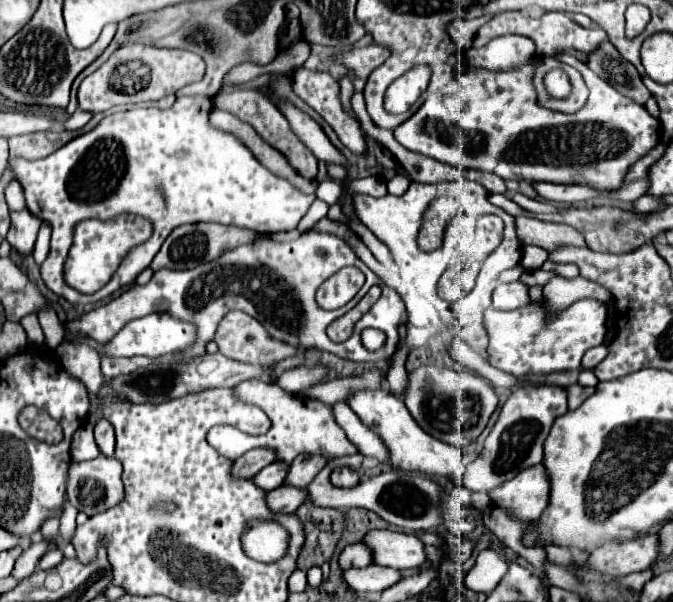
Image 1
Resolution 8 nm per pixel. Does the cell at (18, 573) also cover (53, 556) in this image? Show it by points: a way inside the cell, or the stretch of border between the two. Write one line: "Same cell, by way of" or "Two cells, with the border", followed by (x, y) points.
Two cells, with the border (37, 570), (37, 564), (39, 563), (39, 560), (42, 558), (42, 555), (44, 555), (44, 553), (46, 553), (46, 551), (50, 548), (50, 546)

